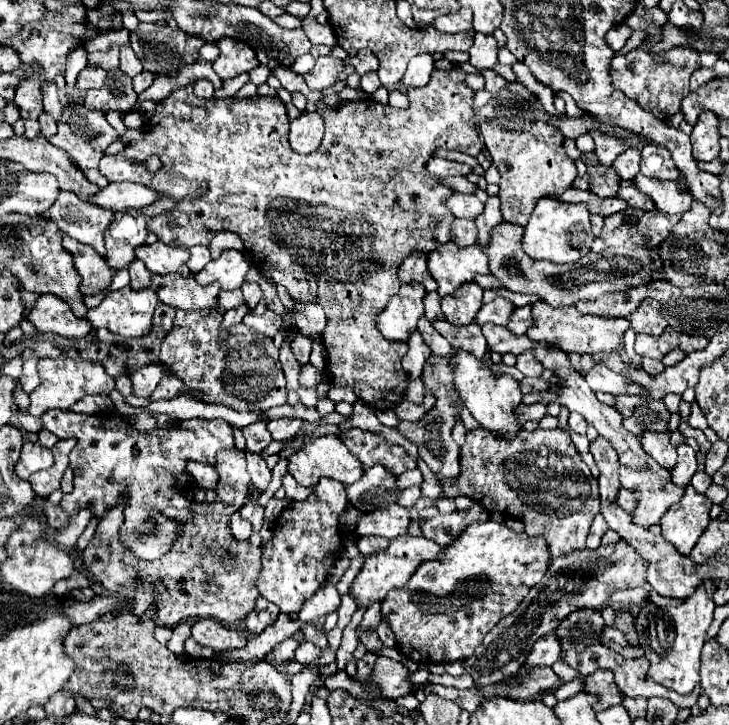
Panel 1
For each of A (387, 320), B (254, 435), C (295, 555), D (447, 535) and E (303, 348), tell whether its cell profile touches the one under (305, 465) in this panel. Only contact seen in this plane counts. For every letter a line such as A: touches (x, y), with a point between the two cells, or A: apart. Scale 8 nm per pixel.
A: apart
B: apart
C: touches (330, 478)
D: apart
E: apart

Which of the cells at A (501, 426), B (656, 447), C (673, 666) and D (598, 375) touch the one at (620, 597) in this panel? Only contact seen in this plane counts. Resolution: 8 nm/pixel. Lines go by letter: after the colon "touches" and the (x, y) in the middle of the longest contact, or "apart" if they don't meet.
A: apart
B: apart
C: touches (640, 606)
D: apart

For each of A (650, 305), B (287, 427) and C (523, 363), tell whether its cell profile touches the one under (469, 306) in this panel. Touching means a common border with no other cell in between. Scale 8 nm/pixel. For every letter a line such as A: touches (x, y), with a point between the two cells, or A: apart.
A: apart
B: apart
C: apart

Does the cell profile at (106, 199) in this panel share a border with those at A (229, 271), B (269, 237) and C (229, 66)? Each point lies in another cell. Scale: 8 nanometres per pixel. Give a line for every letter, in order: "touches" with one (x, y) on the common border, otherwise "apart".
A: apart
B: touches (136, 182)
C: apart

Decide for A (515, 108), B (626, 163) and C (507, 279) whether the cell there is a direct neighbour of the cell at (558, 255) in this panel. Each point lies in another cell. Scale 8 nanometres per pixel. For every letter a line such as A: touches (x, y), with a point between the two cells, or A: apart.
A: touches (536, 203)
B: apart
C: touches (544, 259)

